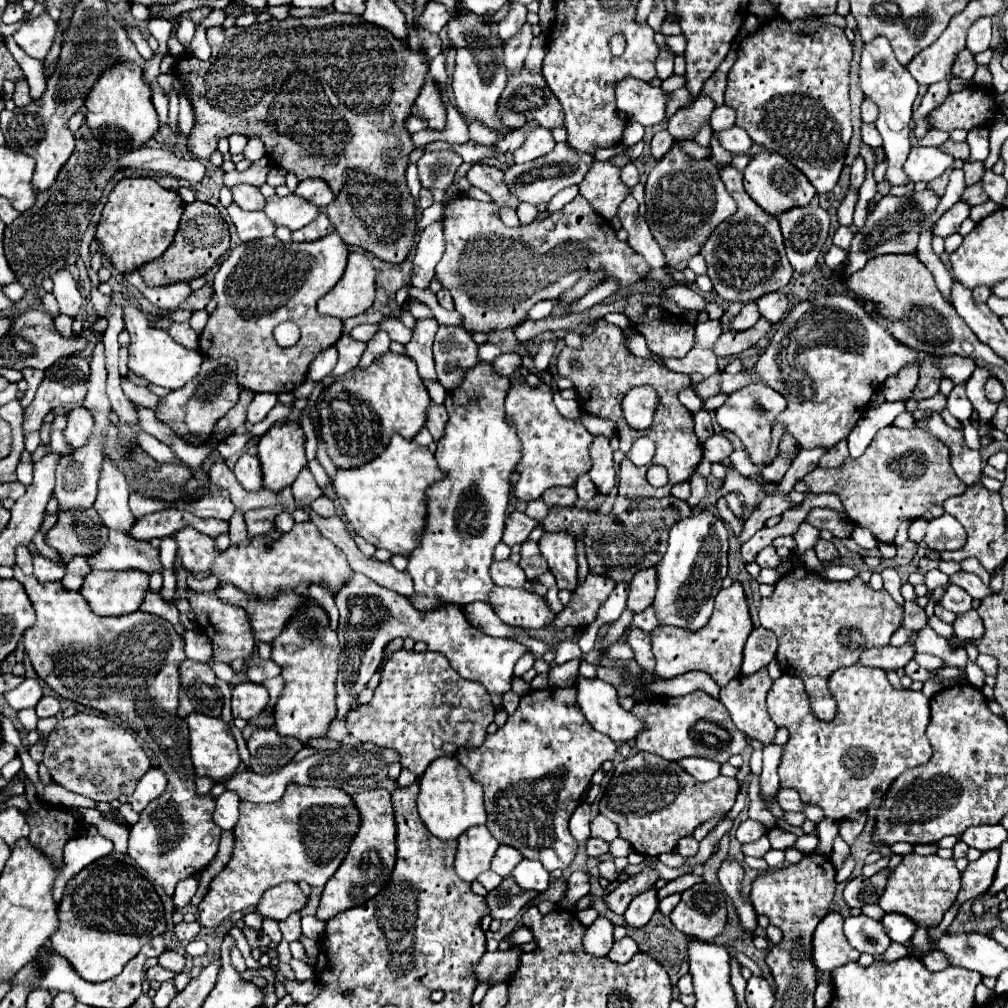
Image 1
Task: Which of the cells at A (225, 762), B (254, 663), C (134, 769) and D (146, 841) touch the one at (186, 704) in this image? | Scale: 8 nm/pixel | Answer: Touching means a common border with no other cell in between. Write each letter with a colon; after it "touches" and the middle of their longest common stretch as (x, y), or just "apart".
A: touches (201, 713)
B: apart
C: apart
D: touches (179, 689)

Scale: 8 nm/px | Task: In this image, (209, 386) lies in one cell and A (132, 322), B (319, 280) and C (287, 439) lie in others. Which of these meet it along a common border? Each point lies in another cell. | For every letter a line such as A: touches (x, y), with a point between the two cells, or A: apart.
A: touches (192, 379)
B: touches (232, 360)
C: apart

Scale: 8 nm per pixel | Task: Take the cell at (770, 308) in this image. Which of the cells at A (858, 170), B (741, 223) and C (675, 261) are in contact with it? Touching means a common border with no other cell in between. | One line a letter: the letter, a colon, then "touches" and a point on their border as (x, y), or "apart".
A: apart
B: touches (768, 293)
C: apart

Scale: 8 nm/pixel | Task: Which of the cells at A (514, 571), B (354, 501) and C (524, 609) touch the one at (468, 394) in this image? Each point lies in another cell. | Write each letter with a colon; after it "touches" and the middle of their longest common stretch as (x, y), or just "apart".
A: touches (489, 573)
B: touches (426, 499)
C: touches (488, 593)

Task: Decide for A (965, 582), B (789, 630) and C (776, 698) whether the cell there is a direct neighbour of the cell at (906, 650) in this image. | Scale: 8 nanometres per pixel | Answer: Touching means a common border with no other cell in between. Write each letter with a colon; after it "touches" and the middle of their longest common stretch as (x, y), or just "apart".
A: apart
B: touches (870, 648)
C: touches (873, 666)

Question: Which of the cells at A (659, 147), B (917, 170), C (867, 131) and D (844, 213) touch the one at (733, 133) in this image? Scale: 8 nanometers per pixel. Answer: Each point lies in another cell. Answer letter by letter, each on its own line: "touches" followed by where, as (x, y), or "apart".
A: apart
B: apart
C: apart
D: apart

